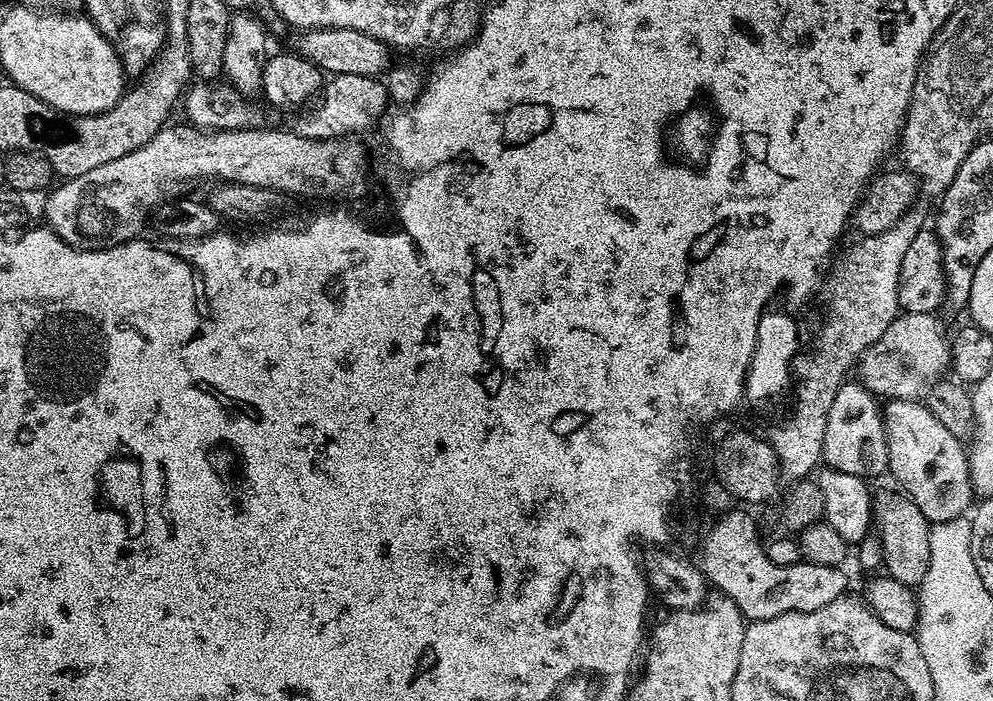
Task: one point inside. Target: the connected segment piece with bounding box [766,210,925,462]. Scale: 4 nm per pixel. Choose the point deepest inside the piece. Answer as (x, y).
(863, 287)

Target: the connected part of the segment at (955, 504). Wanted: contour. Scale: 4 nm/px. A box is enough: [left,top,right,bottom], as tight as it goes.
[882,398,974,524]

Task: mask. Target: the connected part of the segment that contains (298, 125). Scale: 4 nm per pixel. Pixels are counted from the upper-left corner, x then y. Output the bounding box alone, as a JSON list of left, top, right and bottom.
[290,74,390,140]

